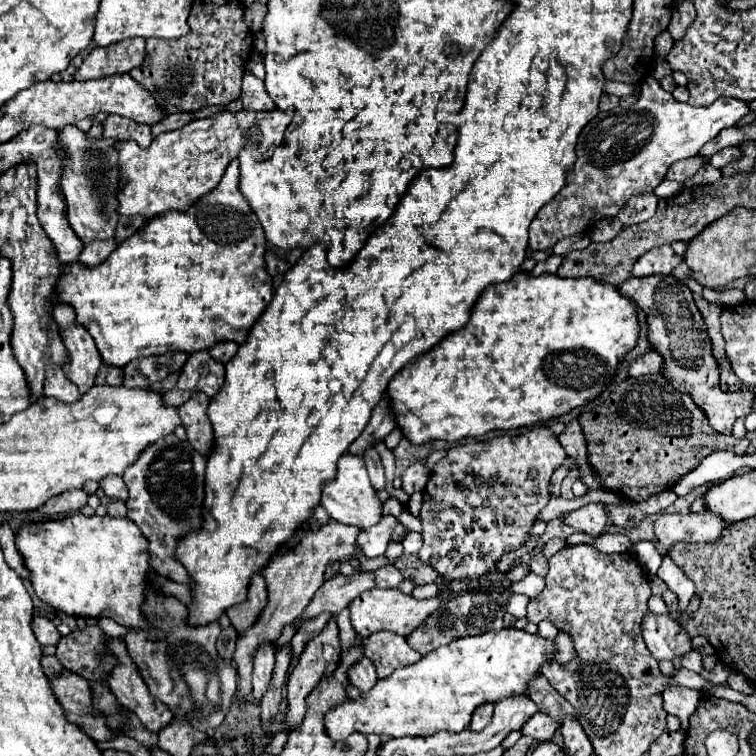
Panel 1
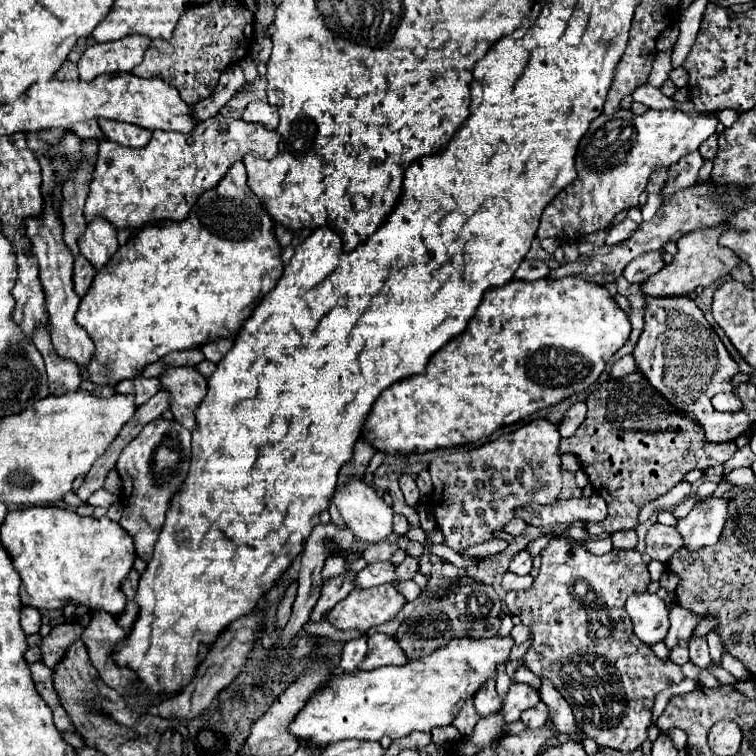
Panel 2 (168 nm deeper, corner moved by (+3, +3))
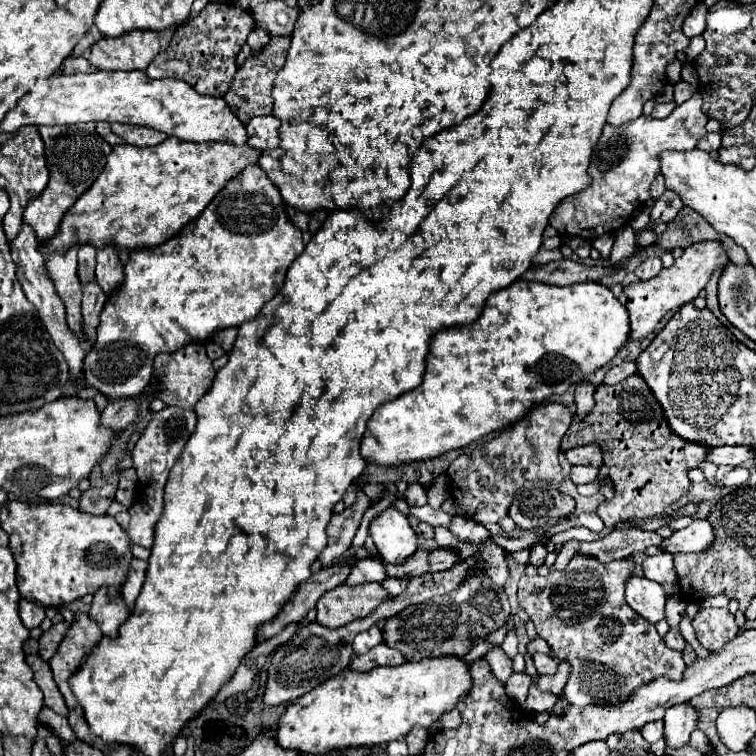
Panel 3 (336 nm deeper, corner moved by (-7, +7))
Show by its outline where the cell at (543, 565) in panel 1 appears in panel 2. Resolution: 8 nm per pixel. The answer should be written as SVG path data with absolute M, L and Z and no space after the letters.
M541 534L539 538L531 540L531 542L529 542L529 546L527 546L527 552L531 554L531 558L541 556L541 552L543 552L543 550L549 546L549 542L551 542L553 538L555 538L553 534L551 534L551 536L549 536L549 534Z

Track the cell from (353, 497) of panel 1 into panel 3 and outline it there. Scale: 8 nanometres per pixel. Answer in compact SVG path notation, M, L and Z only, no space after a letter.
M385 508L381 514L377 514L373 520L371 520L371 526L369 526L369 534L373 536L375 540L375 546L377 546L377 552L381 556L381 560L385 564L403 564L411 554L415 554L417 550L417 534L415 530L409 526L409 520L407 516L403 516L399 510L395 508Z

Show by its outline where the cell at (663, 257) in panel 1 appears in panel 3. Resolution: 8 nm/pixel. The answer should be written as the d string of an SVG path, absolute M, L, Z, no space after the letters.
M647 258L647 260L643 260L643 264L635 270L635 276L637 276L639 280L649 280L649 278L657 276L657 274L661 272L661 268L663 268L663 264L661 264L659 258Z

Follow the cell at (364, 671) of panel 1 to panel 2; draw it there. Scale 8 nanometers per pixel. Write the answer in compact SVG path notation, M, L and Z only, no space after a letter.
M361 636L361 638L355 638L355 640L349 640L341 652L341 668L345 672L355 672L357 666L361 664L361 660L365 658L367 654L367 636Z

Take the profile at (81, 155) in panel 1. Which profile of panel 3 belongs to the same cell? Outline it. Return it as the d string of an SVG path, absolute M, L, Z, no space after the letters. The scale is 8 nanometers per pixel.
M107 246L97 252L97 272L95 272L97 284L103 288L107 296L115 294L117 288L123 284L123 264L117 256L117 250Z

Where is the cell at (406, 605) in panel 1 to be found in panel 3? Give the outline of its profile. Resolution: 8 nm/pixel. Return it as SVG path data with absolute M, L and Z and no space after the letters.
M367 582L359 586L339 584L319 598L315 606L317 622L327 628L341 628L355 618L365 618L387 598L391 596L377 582Z

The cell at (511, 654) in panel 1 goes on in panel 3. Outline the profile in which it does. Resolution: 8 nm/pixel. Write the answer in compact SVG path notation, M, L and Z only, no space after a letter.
M457 656L405 662L393 668L379 666L371 672L345 668L339 676L287 706L277 722L277 742L281 748L303 754L327 754L329 750L351 746L381 746L403 738L415 724L429 728L443 712L455 708L469 690L469 664Z

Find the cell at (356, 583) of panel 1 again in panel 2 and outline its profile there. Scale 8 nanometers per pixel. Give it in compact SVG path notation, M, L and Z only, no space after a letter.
M379 562L365 566L355 576L355 588L373 588L379 584L393 582L393 564L391 562Z

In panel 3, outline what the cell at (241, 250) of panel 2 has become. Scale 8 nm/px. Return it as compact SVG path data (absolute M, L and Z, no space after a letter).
M255 164L255 166L247 166L239 176L235 176L213 200L211 204L195 218L191 220L189 226L185 226L177 236L169 238L167 242L155 246L155 248L143 248L143 250L137 250L137 252L131 252L129 254L129 262L125 264L125 282L121 284L119 292L115 296L109 298L109 302L105 304L103 312L101 312L101 324L97 328L97 342L95 346L91 348L91 352L85 356L85 380L89 386L97 388L103 396L107 396L109 400L121 400L121 398L135 398L139 396L149 380L151 380L151 374L153 374L153 358L159 354L159 352L173 352L173 350L179 350L183 348L185 344L189 342L195 342L195 340L207 340L211 338L217 330L223 330L223 328L229 328L229 326L239 326L247 320L253 320L259 310L263 308L263 304L267 304L281 288L283 288L283 280L285 280L285 272L289 268L289 264L303 252L303 240L301 240L301 230L297 226L291 224L287 212L285 212L285 204L283 204L283 198L277 190L277 186L267 178L267 174Z

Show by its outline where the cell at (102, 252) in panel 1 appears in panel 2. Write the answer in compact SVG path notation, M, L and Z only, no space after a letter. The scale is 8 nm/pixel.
M77 256L75 258L75 272L73 272L73 282L75 282L75 292L79 296L83 296L87 292L87 288L91 286L93 282L93 276L95 276L95 268L89 260L85 260L85 256Z

